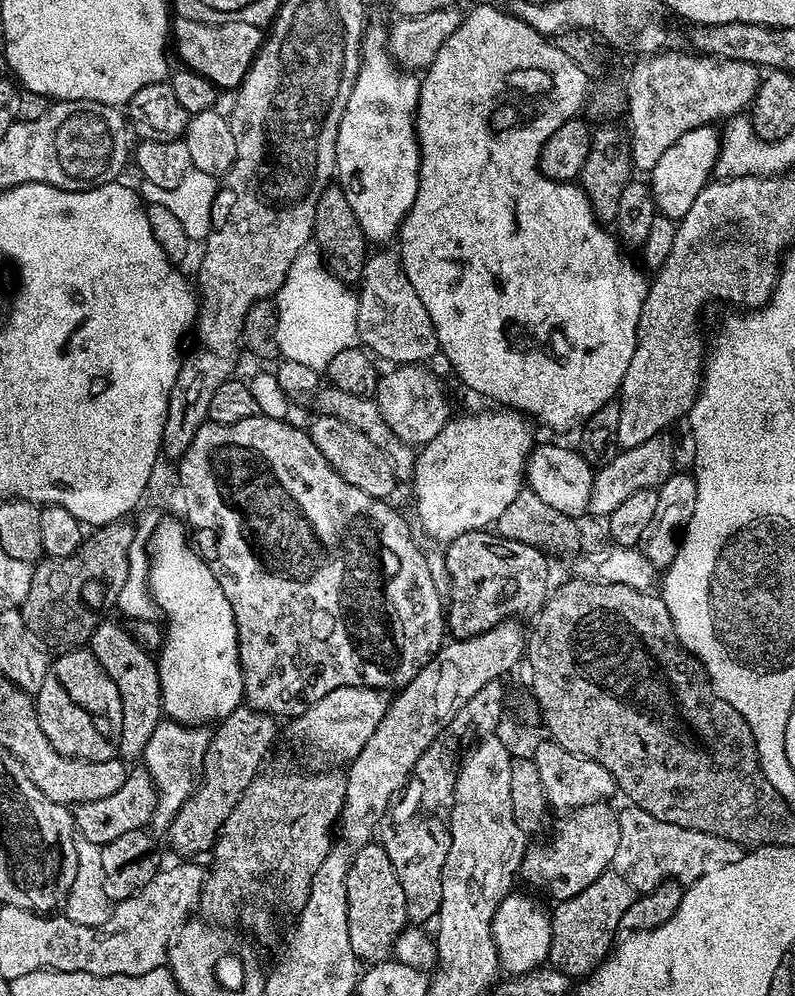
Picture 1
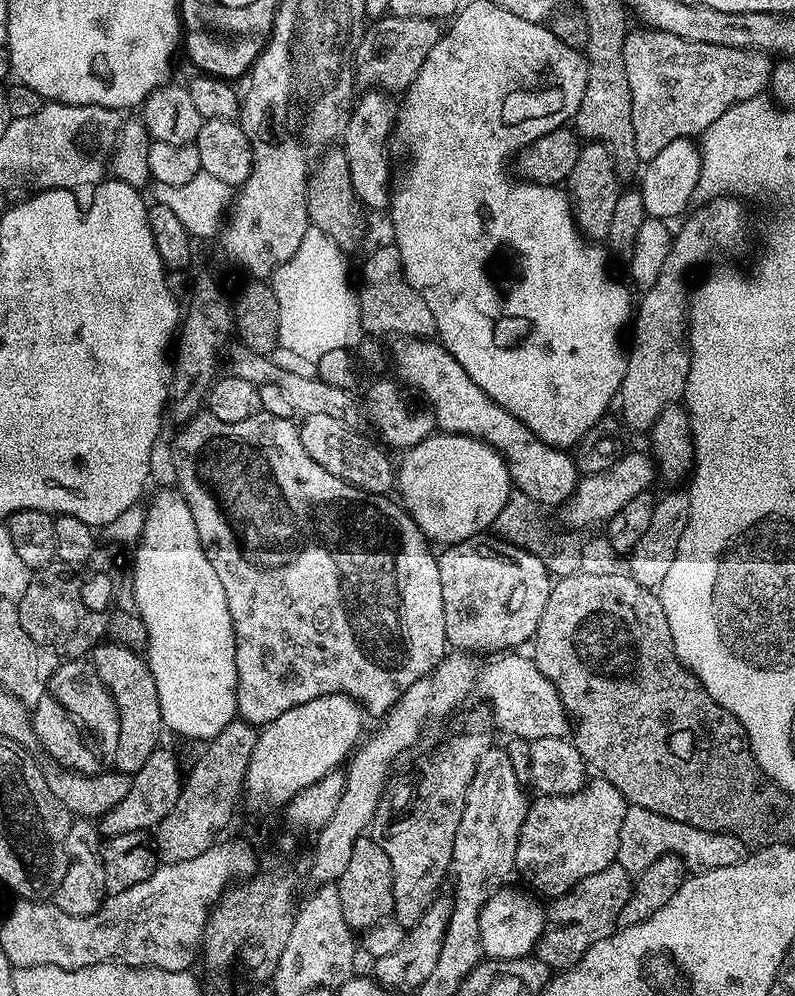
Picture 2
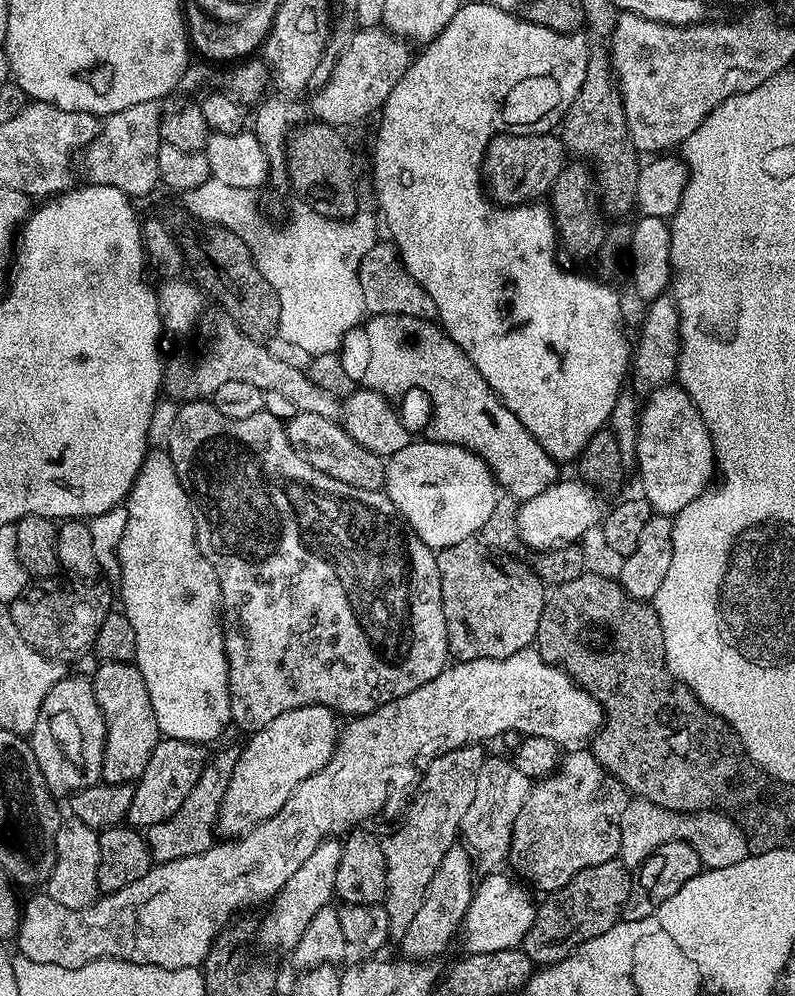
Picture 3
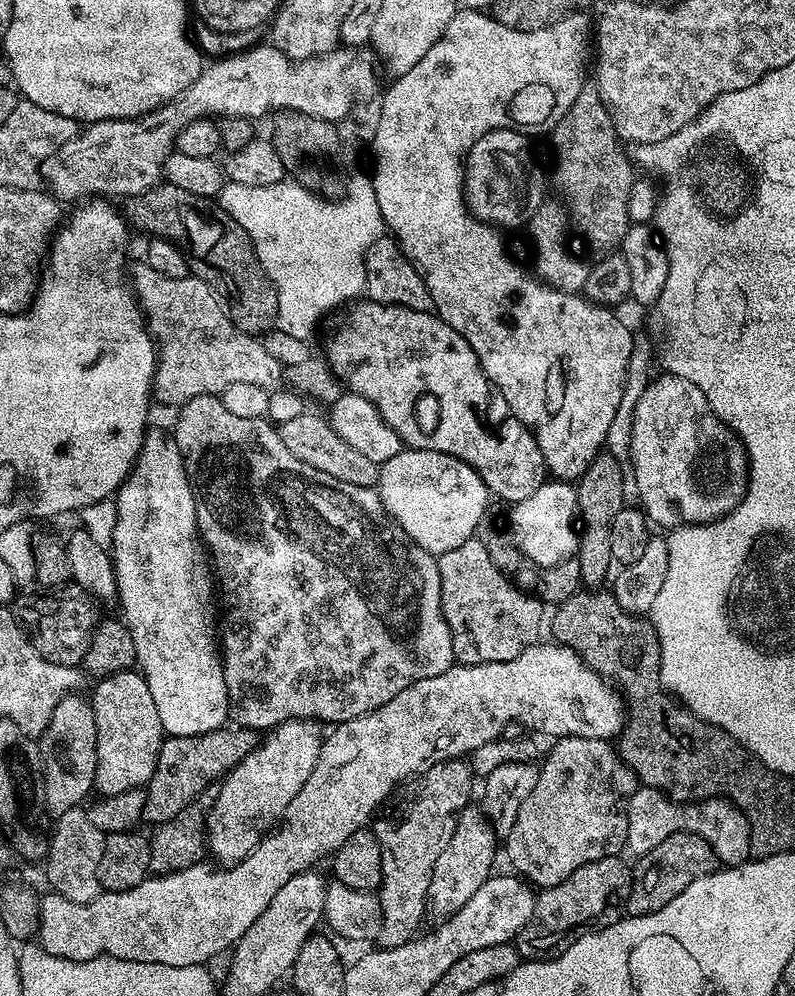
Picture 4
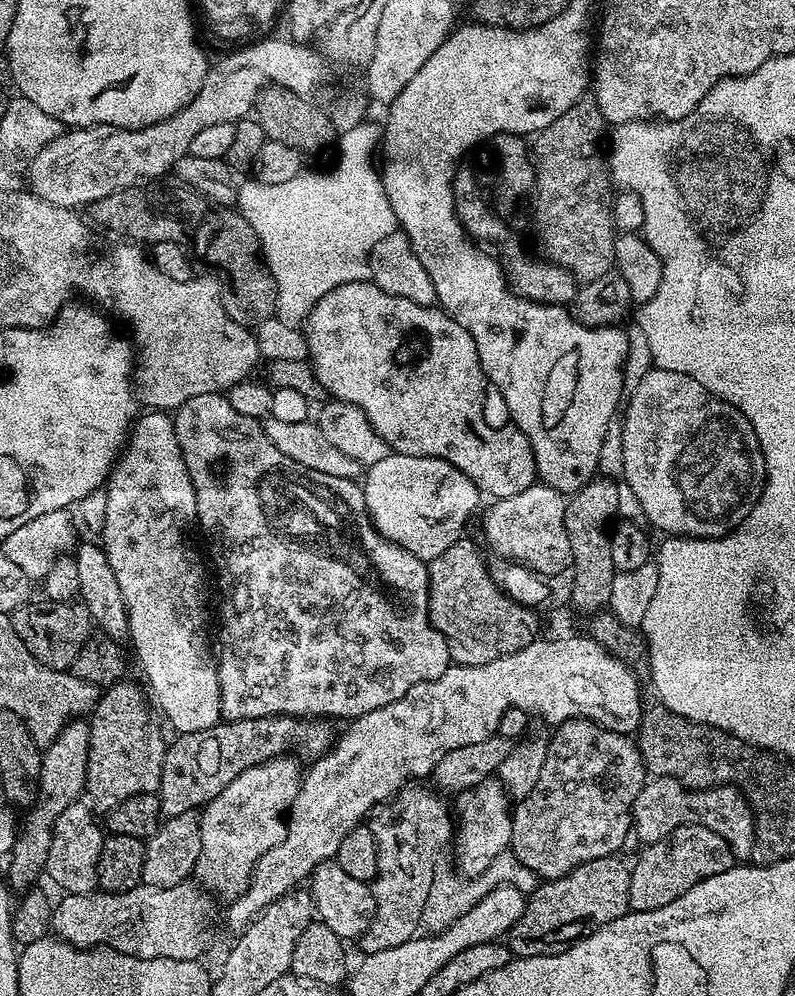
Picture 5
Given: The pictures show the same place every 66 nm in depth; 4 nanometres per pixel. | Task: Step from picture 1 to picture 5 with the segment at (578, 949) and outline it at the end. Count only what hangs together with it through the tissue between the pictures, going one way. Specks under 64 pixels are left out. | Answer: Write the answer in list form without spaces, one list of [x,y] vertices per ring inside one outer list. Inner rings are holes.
[[[619,855],[607,856],[606,858],[594,858],[594,862],[586,862],[570,874],[566,874],[557,880],[546,880],[537,883],[527,897],[525,912],[514,923],[506,935],[506,943],[513,957],[521,956],[546,956],[549,952],[563,949],[565,946],[584,939],[592,932],[597,932],[602,926],[614,922],[614,918],[624,916],[630,910],[630,868],[620,861]]]

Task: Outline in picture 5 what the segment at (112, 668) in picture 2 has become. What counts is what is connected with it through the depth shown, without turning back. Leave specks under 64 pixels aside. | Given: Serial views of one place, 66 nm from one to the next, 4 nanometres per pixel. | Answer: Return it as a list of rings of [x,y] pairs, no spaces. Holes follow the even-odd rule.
[[[125,678],[107,685],[97,695],[90,713],[90,746],[84,786],[87,799],[101,810],[118,806],[118,802],[126,802],[126,798],[134,798],[134,794],[155,793],[162,778],[166,740],[160,737],[160,728],[152,721],[153,709],[146,699],[145,689],[131,684],[130,680]]]

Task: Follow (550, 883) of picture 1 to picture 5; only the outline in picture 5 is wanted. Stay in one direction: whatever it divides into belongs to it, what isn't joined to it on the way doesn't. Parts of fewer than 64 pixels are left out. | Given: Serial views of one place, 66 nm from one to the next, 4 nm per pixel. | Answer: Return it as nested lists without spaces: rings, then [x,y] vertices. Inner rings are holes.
[[[567,720],[555,725],[553,736],[548,740],[546,762],[534,790],[519,797],[512,812],[511,855],[526,866],[541,881],[557,880],[570,870],[594,858],[606,858],[617,855],[624,839],[633,831],[632,807],[634,798],[644,789],[646,769],[640,757],[637,741],[631,735],[601,728],[592,720]]]

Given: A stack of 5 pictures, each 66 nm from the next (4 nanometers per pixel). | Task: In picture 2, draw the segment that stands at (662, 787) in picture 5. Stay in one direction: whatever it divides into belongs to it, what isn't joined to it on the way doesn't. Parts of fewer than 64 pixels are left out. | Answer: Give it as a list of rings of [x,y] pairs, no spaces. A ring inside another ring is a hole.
[[[637,804],[629,806],[626,818],[622,818],[622,834],[616,855],[618,863],[626,871],[639,874],[645,872],[654,861],[671,855],[679,856],[685,865],[697,864],[697,869],[707,870],[742,862],[746,855],[746,845],[731,832],[707,832],[658,814],[654,810],[646,810]]]

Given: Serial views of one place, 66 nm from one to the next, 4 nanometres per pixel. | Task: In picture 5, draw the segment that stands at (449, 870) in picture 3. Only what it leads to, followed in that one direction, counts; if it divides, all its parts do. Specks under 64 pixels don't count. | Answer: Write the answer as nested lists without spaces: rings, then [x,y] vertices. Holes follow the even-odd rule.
[[[491,778],[482,781],[470,794],[463,797],[464,805],[458,808],[458,840],[456,864],[459,875],[464,878],[483,876],[484,871],[509,851],[512,842],[512,812],[508,789],[499,779]]]

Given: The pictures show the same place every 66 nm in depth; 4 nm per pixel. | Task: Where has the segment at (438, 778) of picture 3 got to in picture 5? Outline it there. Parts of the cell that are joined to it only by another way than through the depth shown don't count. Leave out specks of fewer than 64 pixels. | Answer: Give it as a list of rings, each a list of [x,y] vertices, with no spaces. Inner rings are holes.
[[[409,782],[395,796],[385,800],[383,804],[377,804],[368,813],[366,817],[368,829],[374,834],[374,838],[378,842],[376,877],[370,882],[376,903],[376,913],[370,922],[370,926],[358,938],[361,953],[390,950],[391,947],[410,942],[412,937],[421,931],[419,928],[422,928],[426,898],[430,898],[430,886],[438,874],[436,859],[443,854],[448,839],[451,836],[453,839],[454,836],[454,812],[453,809],[452,812],[448,809],[448,804],[443,799],[447,800],[443,795],[433,791],[427,783]]]

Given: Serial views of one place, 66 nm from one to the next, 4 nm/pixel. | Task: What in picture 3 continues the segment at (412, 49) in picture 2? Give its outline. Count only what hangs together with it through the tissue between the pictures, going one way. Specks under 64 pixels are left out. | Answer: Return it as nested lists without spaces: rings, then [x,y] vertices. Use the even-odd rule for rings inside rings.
[[[383,26],[360,28],[336,59],[330,78],[317,91],[320,93],[312,100],[315,119],[322,124],[345,126],[356,124],[366,119],[372,111],[373,115],[383,108],[386,98],[390,98],[390,90],[398,86],[402,74],[406,74],[408,65],[414,59],[411,50],[405,41]]]

